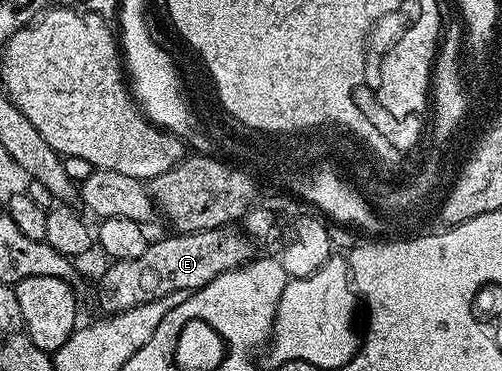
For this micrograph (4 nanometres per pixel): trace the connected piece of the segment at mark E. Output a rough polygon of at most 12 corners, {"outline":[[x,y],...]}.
{"outline":[[238,227],[151,240],[107,264],[102,313],[203,289],[255,260]]}

